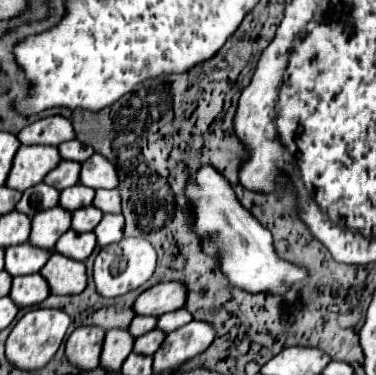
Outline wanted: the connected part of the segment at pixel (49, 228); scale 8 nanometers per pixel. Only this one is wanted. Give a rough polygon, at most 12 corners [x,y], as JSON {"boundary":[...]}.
{"boundary":[[63,207],[31,219],[29,243],[53,249],[69,231],[71,213]]}

